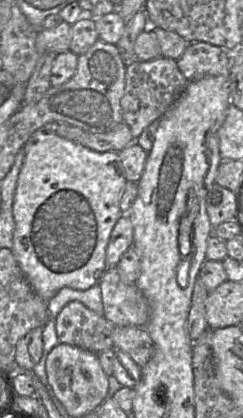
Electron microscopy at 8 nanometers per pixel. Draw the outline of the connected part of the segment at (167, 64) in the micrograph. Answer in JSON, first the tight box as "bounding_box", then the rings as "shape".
{"bounding_box":[121,56,188,140],"shape":[[[161,56],[150,61],[135,61],[127,66],[121,107],[123,122],[130,127],[135,140],[153,121],[161,119],[180,97],[188,83],[179,70],[176,60],[171,58]]]}

